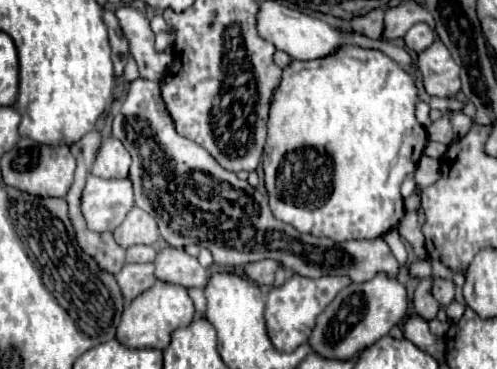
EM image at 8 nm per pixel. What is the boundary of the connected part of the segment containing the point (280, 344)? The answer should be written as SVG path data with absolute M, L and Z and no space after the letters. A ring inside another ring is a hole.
M293 275L285 281L281 289L271 289L265 305L265 321L267 321L267 333L271 343L277 351L291 353L299 345L307 343L309 331L313 329L313 319L335 299L335 295L347 287L351 281L345 277L329 277L329 279L301 279L299 275Z

